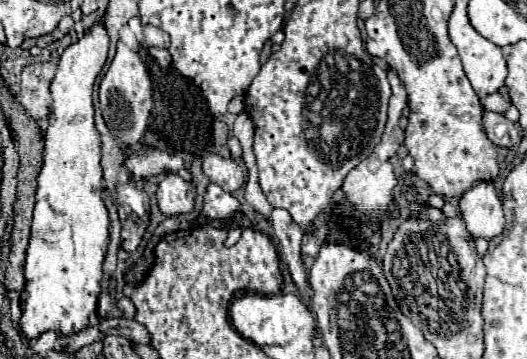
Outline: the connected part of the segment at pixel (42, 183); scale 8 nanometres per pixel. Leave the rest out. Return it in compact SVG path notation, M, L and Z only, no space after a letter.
M101 17L83 39L63 51L51 81L53 105L49 129L45 131L43 167L37 177L37 201L25 261L27 301L23 305L21 329L27 339L51 329L73 335L89 325L89 315L97 309L109 217L101 199L101 137L93 123L91 95L95 79L107 61L107 51L109 35Z

